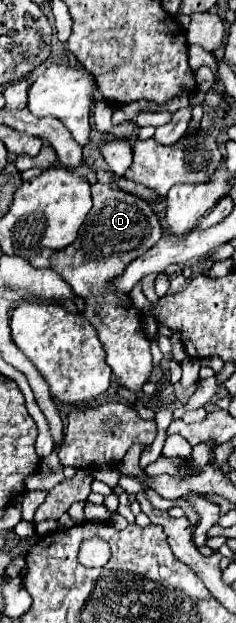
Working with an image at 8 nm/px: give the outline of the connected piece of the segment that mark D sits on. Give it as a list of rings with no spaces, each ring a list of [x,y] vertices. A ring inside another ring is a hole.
[[[95,182],[91,186],[91,194],[93,194],[93,208],[87,214],[85,222],[81,224],[75,242],[55,252],[41,250],[31,260],[31,264],[53,268],[73,288],[73,292],[83,298],[85,301],[83,315],[97,330],[103,348],[107,352],[107,364],[111,366],[113,374],[133,394],[141,394],[143,384],[149,380],[153,370],[149,340],[141,328],[143,316],[139,316],[137,310],[129,310],[131,300],[127,296],[107,294],[105,298],[103,284],[109,278],[121,274],[123,268],[129,262],[133,262],[133,258],[145,254],[145,250],[149,250],[153,244],[159,242],[161,224],[145,200],[125,190],[117,190],[111,184]]]

